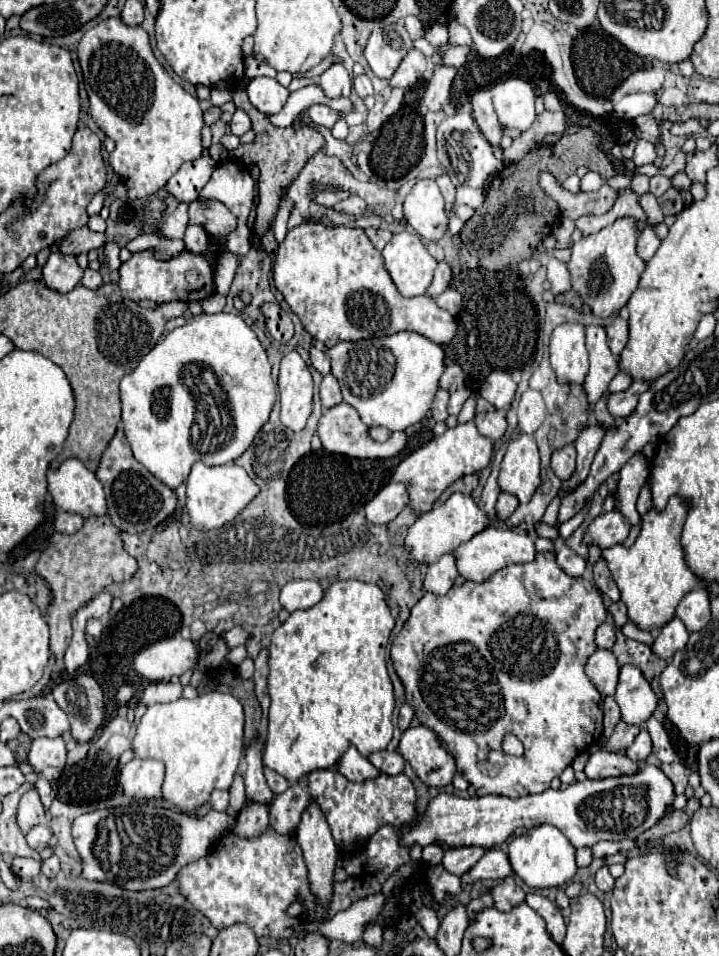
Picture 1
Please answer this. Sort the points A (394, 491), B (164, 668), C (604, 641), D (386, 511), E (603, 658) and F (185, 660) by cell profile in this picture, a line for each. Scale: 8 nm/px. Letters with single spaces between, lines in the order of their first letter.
A D
B F
C
E

